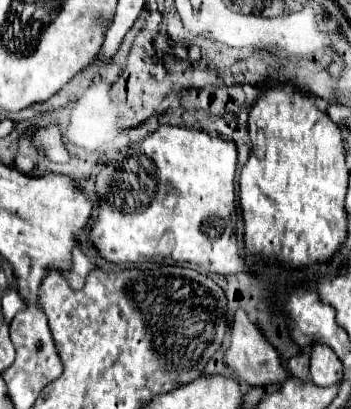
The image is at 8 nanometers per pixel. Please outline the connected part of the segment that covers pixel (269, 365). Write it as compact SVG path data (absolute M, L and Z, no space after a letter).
M235 311L231 323L231 345L223 357L225 365L233 371L233 375L249 385L267 385L267 383L281 383L287 377L285 367L279 363L279 353L265 341L261 331L255 323L249 321L245 311Z

